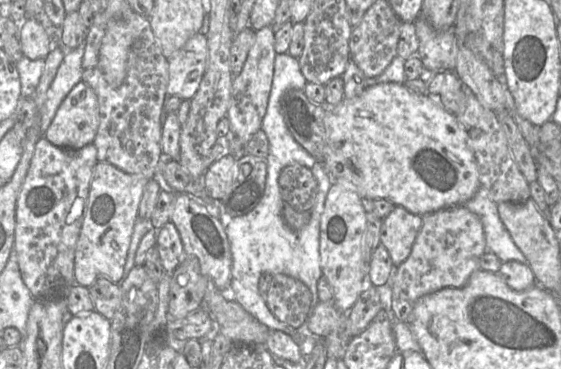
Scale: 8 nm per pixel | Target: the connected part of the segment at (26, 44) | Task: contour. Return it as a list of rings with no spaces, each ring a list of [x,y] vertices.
[[[37,18],[20,23],[18,37],[23,55],[31,60],[45,59],[52,50],[52,39]]]

